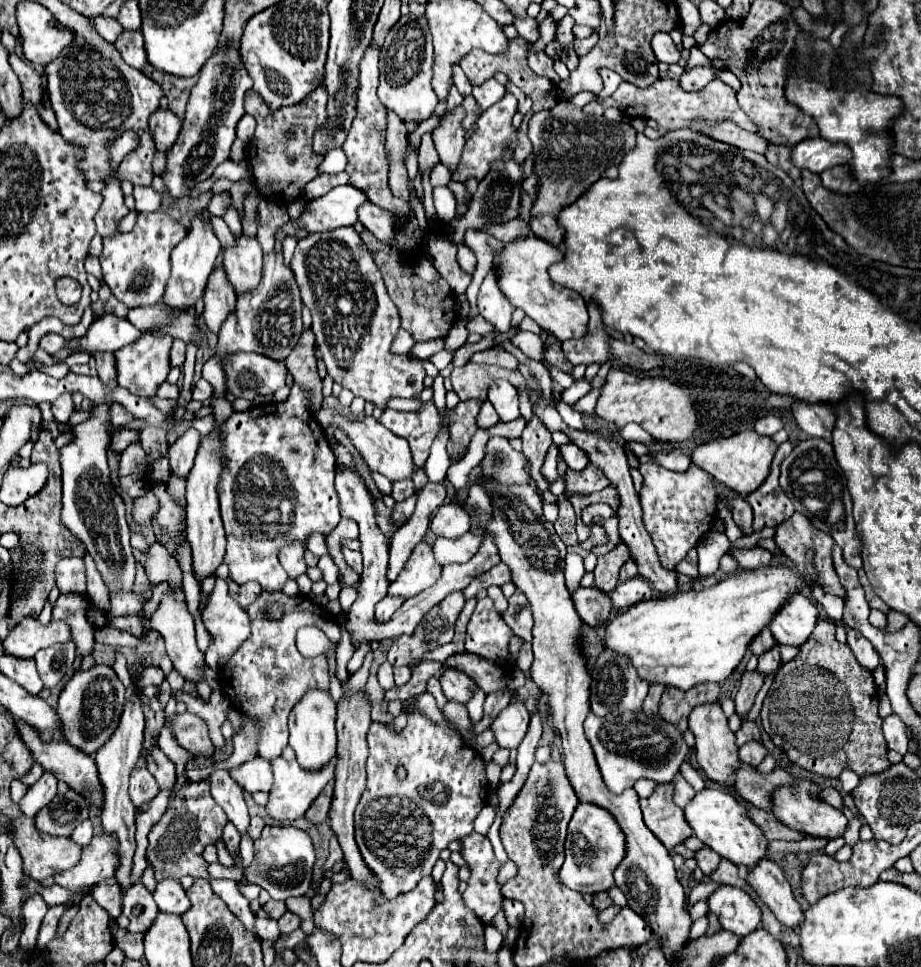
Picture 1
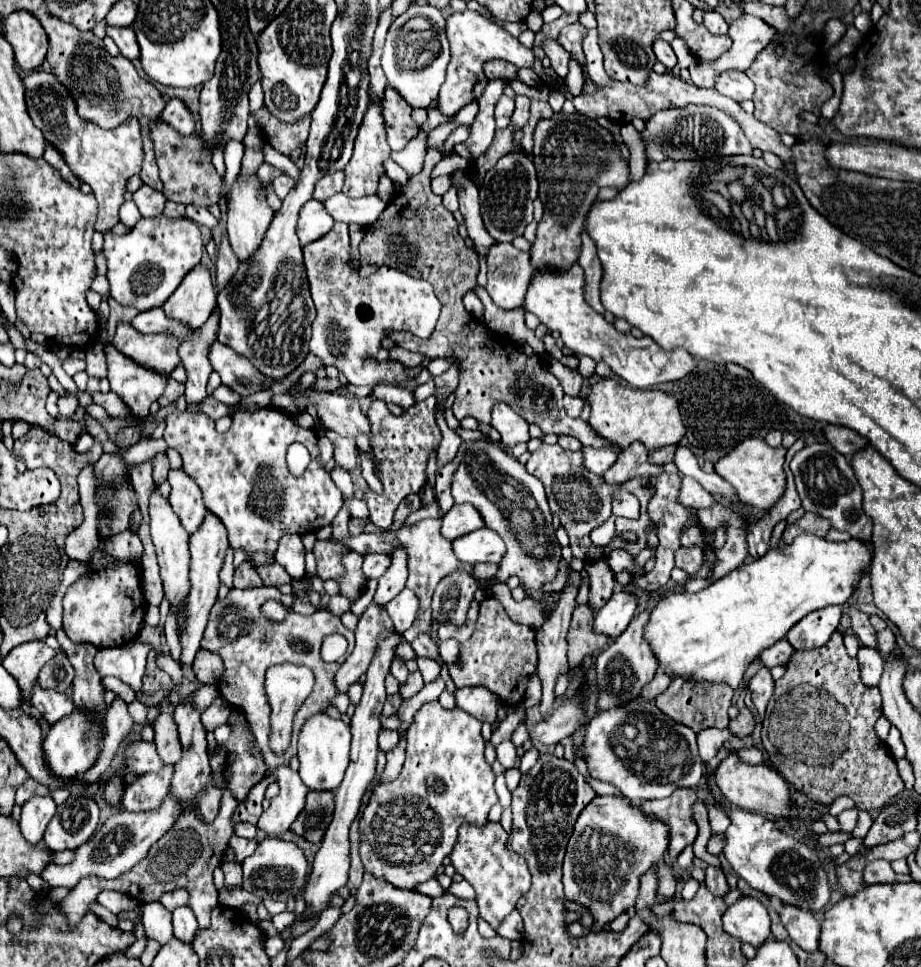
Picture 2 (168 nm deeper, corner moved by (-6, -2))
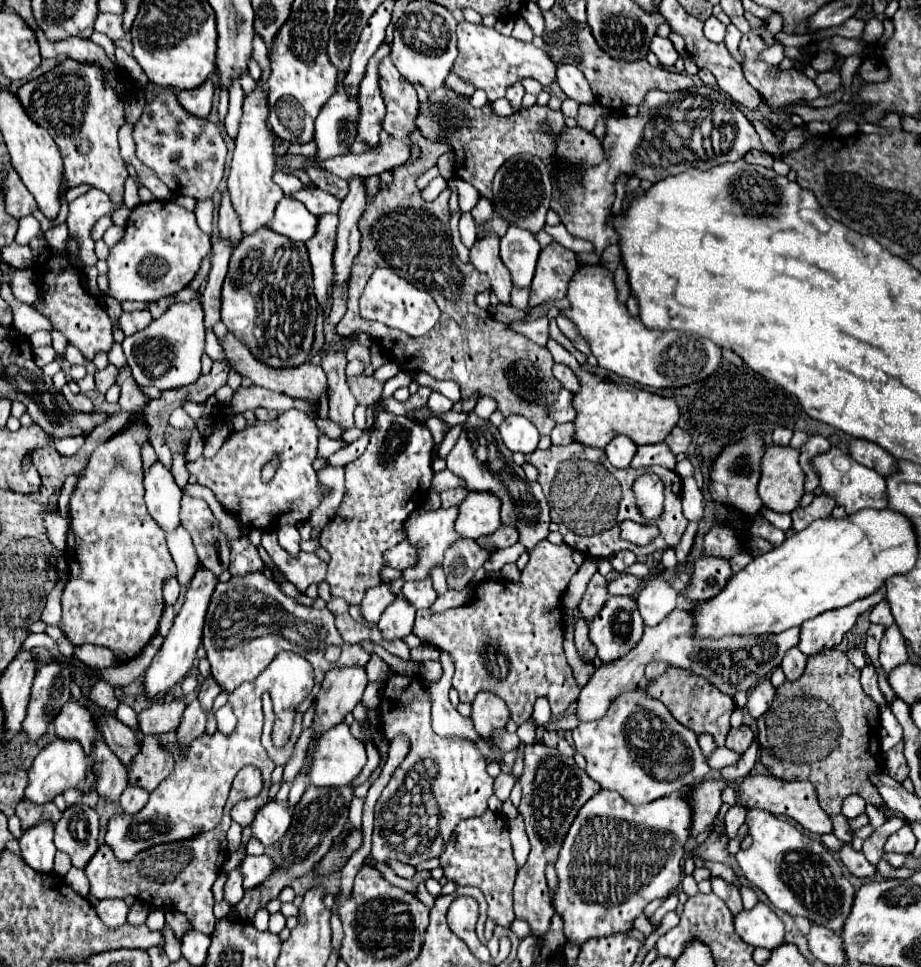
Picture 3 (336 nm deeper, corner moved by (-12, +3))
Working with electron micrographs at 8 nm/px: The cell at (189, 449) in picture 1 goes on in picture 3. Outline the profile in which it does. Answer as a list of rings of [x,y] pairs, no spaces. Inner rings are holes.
[[[187,497],[181,499],[181,525],[191,533],[199,563],[215,575],[221,575],[229,567],[229,543],[223,535],[219,521],[211,513],[203,499]]]

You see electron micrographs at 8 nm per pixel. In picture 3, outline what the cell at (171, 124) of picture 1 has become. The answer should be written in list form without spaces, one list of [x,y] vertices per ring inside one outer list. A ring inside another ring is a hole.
[[[207,79],[203,85],[199,85],[199,89],[191,89],[191,93],[177,93],[177,97],[189,113],[195,113],[197,117],[207,117],[213,103],[213,91],[215,81]]]

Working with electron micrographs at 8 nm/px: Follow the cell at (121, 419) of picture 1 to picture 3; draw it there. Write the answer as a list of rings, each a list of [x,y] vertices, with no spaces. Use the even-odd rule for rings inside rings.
[[[65,385],[63,387],[63,395],[67,397],[67,401],[71,403],[71,407],[73,409],[79,409],[79,411],[93,411],[93,403],[91,403],[91,399],[89,397],[85,397],[83,393],[79,393],[79,395],[73,395],[71,391],[69,391],[69,387]]]

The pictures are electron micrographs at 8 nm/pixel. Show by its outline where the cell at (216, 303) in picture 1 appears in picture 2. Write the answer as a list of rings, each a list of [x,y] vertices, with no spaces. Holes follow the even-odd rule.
[[[223,236],[223,242],[219,244],[219,252],[217,252],[217,262],[215,262],[215,278],[217,278],[217,292],[221,292],[233,278],[233,274],[237,272],[239,268],[239,262],[237,262],[237,256],[233,254],[231,246],[229,246],[229,240],[227,236]]]

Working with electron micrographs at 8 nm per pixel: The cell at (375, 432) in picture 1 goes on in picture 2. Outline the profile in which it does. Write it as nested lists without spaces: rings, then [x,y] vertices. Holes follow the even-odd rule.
[[[309,388],[301,392],[307,394],[307,398],[299,396],[299,408],[305,410],[309,404],[317,404],[317,416],[329,430],[347,438],[357,438],[361,434],[371,438],[371,422],[363,414],[357,398],[339,392],[311,392]]]

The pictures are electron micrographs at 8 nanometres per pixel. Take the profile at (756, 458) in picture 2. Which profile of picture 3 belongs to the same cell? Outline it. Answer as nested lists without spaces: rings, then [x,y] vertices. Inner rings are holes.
[[[773,445],[763,457],[759,497],[763,505],[777,513],[793,513],[801,507],[805,473],[799,465],[799,449]]]

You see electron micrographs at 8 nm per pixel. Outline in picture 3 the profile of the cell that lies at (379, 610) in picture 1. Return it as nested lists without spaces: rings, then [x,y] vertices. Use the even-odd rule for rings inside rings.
[[[431,577],[421,581],[407,581],[403,585],[403,595],[415,609],[427,609],[437,599],[437,591],[433,589]]]

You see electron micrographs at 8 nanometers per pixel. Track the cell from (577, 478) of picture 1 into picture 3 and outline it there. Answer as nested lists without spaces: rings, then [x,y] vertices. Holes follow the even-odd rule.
[[[665,441],[655,445],[641,445],[639,453],[635,455],[635,461],[631,461],[631,467],[649,467],[649,465],[661,465],[665,469],[675,469],[675,453],[669,449]]]

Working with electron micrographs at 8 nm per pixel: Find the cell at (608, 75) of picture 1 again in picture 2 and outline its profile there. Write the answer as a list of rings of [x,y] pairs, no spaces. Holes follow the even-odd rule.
[[[589,30],[585,40],[583,40],[583,52],[585,52],[585,58],[587,58],[587,74],[589,78],[599,84],[603,82],[603,86],[611,86],[611,76],[605,72],[603,68],[603,52],[597,44],[597,30]]]

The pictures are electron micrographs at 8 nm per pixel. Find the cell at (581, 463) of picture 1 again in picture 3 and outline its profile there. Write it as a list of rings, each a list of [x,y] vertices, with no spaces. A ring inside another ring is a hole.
[[[619,435],[619,437],[615,437],[615,441],[611,441],[611,445],[605,447],[605,451],[607,451],[607,459],[613,467],[629,469],[631,459],[637,453],[637,445],[629,437]]]

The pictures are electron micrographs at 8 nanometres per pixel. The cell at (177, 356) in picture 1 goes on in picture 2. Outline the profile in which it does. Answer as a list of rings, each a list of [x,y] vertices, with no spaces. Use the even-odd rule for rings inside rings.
[[[215,308],[209,322],[205,322],[205,326],[201,326],[201,338],[193,338],[193,342],[183,342],[179,346],[179,358],[187,370],[187,382],[185,382],[187,404],[201,402],[207,396],[205,386],[207,386],[207,380],[209,380],[209,374],[213,372],[213,368],[209,366],[205,346],[209,346],[209,342],[213,342],[213,338],[217,336],[217,328],[219,328],[219,310]]]

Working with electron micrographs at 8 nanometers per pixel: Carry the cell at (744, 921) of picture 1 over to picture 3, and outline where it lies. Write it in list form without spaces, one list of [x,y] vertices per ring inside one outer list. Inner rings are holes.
[[[759,903],[753,909],[743,909],[735,915],[735,931],[739,937],[753,945],[753,947],[765,947],[769,951],[777,949],[785,943],[785,929],[781,919],[769,909],[765,903]]]

